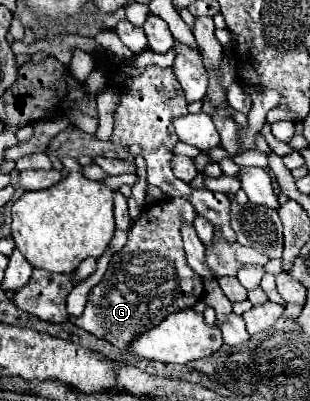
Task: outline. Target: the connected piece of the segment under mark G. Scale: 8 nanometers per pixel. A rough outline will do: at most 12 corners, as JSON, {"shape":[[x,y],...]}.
{"shape":[[144,208],[90,290],[78,328],[120,350],[202,298],[180,226]]}

